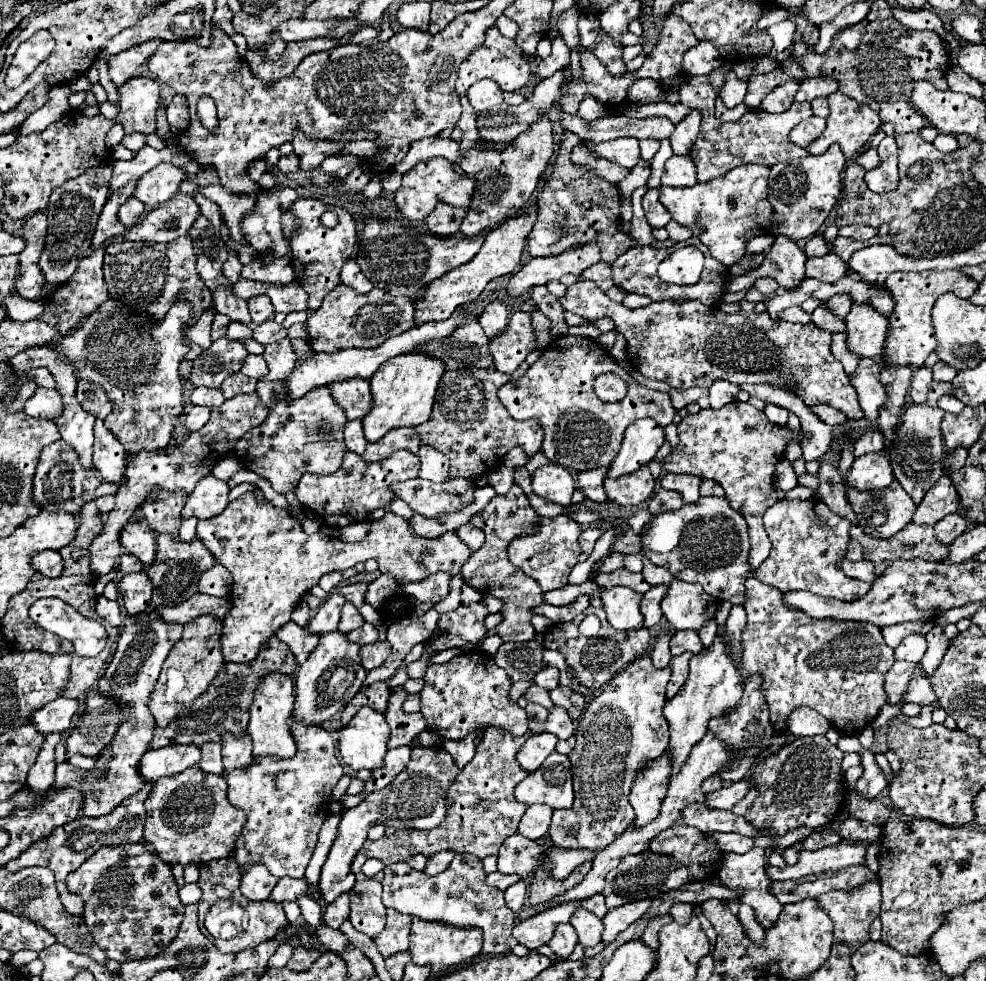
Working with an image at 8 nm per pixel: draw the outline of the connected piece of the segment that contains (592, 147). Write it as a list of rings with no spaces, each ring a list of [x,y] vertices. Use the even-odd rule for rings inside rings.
[[[617,138],[609,142],[585,140],[585,146],[593,156],[623,164],[625,168],[633,168],[639,162],[639,140],[635,138]]]

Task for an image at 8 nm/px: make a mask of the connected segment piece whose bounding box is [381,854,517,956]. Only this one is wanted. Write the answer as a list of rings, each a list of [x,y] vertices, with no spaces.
[[[457,854],[449,868],[437,876],[427,876],[409,868],[405,862],[385,866],[383,878],[383,904],[395,908],[401,914],[417,916],[429,922],[441,922],[453,928],[481,928],[483,930],[483,954],[503,956],[509,954],[517,940],[511,936],[515,924],[515,912],[507,908],[503,892],[485,884],[485,872],[477,856]]]

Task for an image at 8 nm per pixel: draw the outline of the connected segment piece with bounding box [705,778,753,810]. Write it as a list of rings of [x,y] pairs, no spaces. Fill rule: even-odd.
[[[741,778],[737,782],[731,782],[725,788],[719,788],[715,792],[711,792],[707,798],[707,804],[711,808],[719,808],[719,810],[731,810],[749,790],[753,788],[753,782],[749,778]]]

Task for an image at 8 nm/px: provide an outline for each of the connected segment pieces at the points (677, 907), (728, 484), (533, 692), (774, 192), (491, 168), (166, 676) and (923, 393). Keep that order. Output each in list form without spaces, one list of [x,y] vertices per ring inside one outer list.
[[[679,902],[679,904],[673,904],[669,912],[677,924],[689,924],[689,920],[693,918],[693,904]]]
[[[729,402],[719,410],[707,408],[689,414],[677,424],[677,432],[679,446],[661,460],[661,468],[675,474],[693,474],[703,480],[709,478],[723,486],[733,508],[747,520],[751,538],[749,568],[751,572],[757,570],[771,550],[771,540],[763,526],[763,514],[777,502],[777,490],[773,486],[775,464],[781,460],[791,440],[803,442],[809,436],[803,430],[791,430],[789,426],[769,422],[769,418],[749,402]]]
[[[531,684],[531,686],[525,690],[523,698],[527,698],[527,702],[541,704],[541,706],[545,706],[547,710],[551,710],[551,708],[555,706],[555,704],[551,702],[551,698],[549,698],[549,692],[547,692],[545,688],[539,688],[537,684]]]
[[[833,144],[825,154],[805,156],[799,160],[787,160],[785,164],[771,166],[769,174],[769,202],[775,212],[769,234],[793,236],[793,240],[803,240],[813,236],[821,224],[831,214],[839,194],[841,194],[841,172],[845,170],[847,158],[841,148]]]
[[[543,116],[541,120],[537,120],[537,124],[533,124],[533,128],[529,128],[521,136],[517,136],[517,140],[513,140],[513,144],[509,144],[509,148],[503,150],[503,152],[491,152],[491,150],[485,152],[485,150],[477,150],[477,148],[461,152],[459,144],[453,142],[453,140],[425,138],[425,140],[411,144],[407,156],[395,166],[395,172],[405,174],[417,162],[427,160],[427,158],[435,158],[435,156],[443,156],[443,158],[449,158],[451,162],[459,162],[463,172],[477,178],[473,204],[471,204],[471,208],[469,208],[469,212],[467,212],[467,216],[463,218],[463,224],[461,224],[463,236],[475,238],[475,236],[481,236],[487,230],[497,228],[505,220],[517,216],[527,206],[529,198],[533,196],[533,192],[537,188],[541,174],[545,172],[545,168],[547,168],[547,164],[553,156],[551,122]]]
[[[199,616],[197,620],[185,624],[183,636],[171,648],[167,660],[163,662],[157,688],[149,698],[149,710],[153,710],[153,718],[157,726],[165,728],[183,710],[187,710],[195,702],[195,698],[207,690],[207,686],[219,672],[223,664],[223,654],[219,648],[219,632],[221,632],[221,624],[215,616]]]
[[[919,368],[919,370],[915,372],[913,382],[911,382],[911,400],[913,400],[915,404],[925,404],[931,382],[933,382],[933,374],[931,374],[929,368]]]

